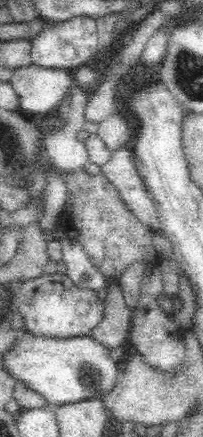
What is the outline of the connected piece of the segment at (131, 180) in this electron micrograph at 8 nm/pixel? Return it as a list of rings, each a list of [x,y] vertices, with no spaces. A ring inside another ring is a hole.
[[[132,142],[117,145],[112,157],[101,170],[109,180],[113,181],[119,196],[133,214],[137,215],[141,221],[145,221],[151,229],[159,229],[156,203],[152,201],[151,193],[135,166],[135,155]]]

